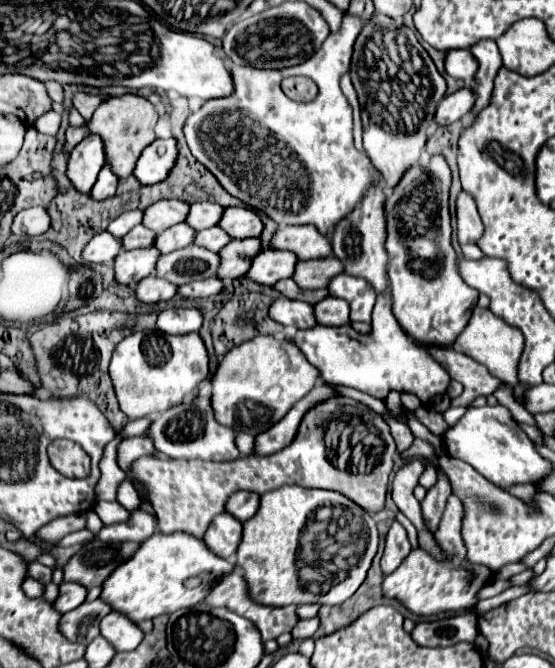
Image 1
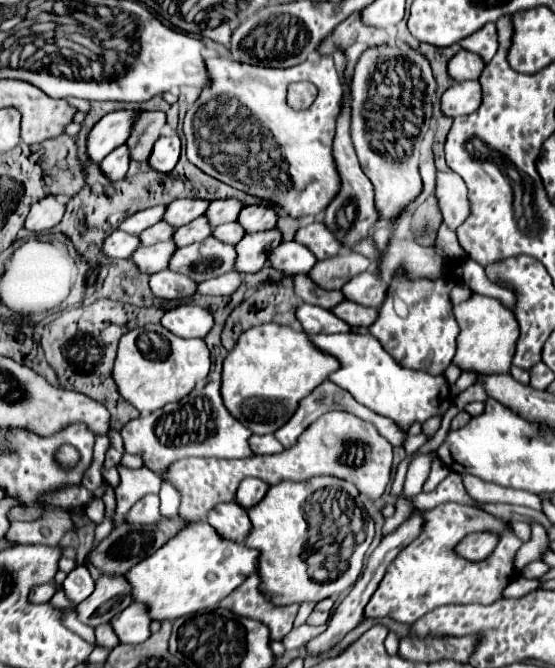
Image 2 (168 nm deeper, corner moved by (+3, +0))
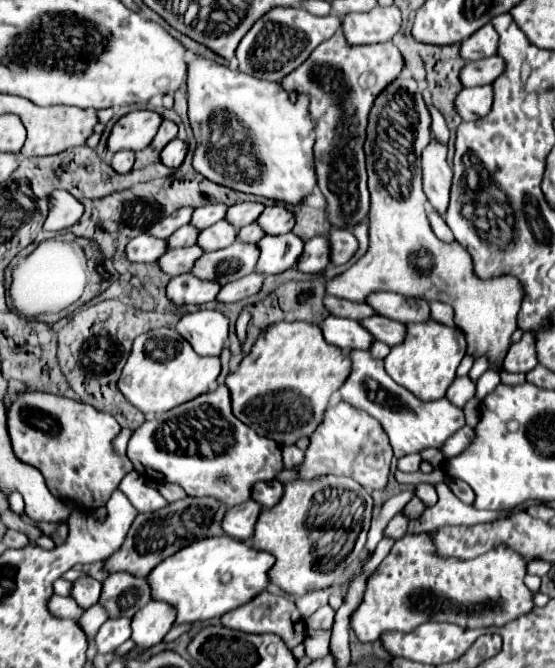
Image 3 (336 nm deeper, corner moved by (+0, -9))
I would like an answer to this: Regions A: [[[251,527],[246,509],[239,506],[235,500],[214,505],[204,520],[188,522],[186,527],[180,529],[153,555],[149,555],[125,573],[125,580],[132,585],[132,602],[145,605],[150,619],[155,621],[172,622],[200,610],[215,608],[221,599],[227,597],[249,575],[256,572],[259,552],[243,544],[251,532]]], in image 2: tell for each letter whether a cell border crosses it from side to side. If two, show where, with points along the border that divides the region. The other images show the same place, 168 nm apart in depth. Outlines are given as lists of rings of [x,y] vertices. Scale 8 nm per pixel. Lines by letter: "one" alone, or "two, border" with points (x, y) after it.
A: two, border (205, 518), (222, 537), (242, 543)

